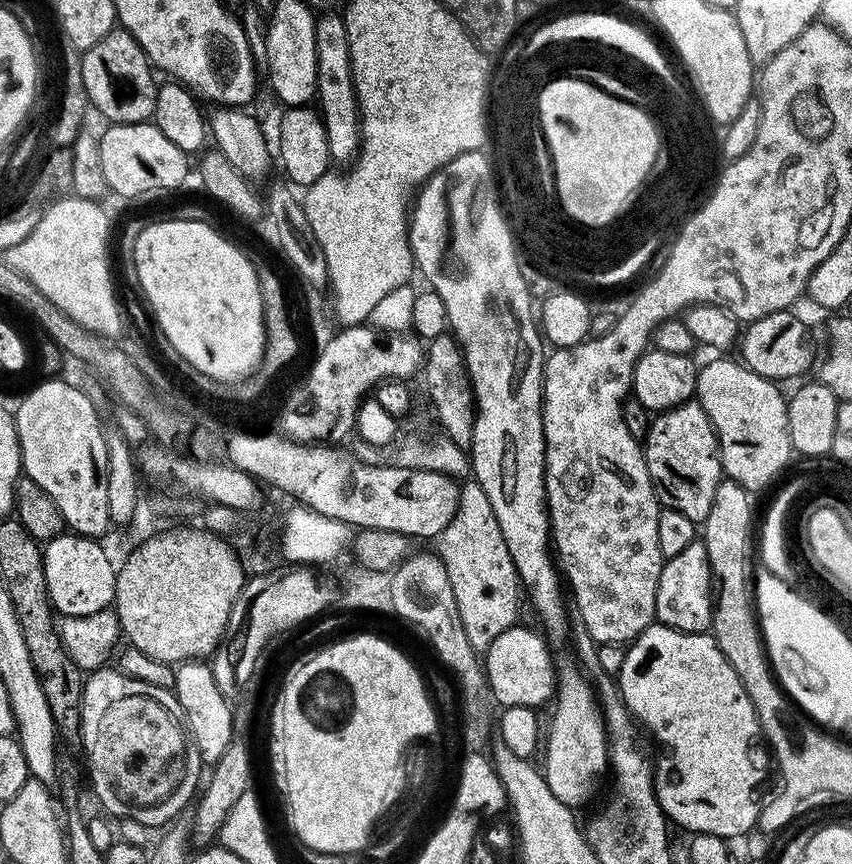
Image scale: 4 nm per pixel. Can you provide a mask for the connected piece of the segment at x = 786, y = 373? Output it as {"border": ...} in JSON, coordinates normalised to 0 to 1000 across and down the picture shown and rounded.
{"border":[[[921,359],[881,372],[872,381],[866,394],[866,412],[885,433],[897,435],[900,440],[917,442],[939,435],[953,421],[953,398],[948,395],[948,384],[944,375],[934,370],[933,360]]]}

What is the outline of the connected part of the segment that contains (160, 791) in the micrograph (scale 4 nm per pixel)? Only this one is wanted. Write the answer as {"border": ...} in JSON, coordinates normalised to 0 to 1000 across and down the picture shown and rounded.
{"border":[[[140,772],[115,773],[100,786],[92,852],[99,860],[100,873],[103,874],[103,898],[108,902],[108,917],[117,925],[119,933],[128,940],[128,946],[156,948],[183,961],[187,954],[196,956],[208,948],[215,941],[211,939],[221,929],[227,929],[236,911],[237,881],[222,851],[217,826],[205,801],[160,787]]]}

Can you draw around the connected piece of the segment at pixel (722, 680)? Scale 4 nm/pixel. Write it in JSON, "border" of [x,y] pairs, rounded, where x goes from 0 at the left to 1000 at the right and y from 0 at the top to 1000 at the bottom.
{"border":[[[768,720],[761,728],[736,747],[732,765],[725,781],[725,795],[728,804],[732,808],[732,816],[741,822],[742,828],[756,839],[763,848],[764,855],[775,860],[775,875],[768,880],[768,902],[770,905],[770,922],[777,933],[779,943],[790,955],[798,958],[809,958],[809,964],[843,965],[851,970],[877,968],[888,957],[892,948],[894,925],[892,926],[892,911],[901,903],[901,892],[907,892],[908,884],[904,878],[904,867],[899,860],[899,853],[892,845],[892,832],[866,785],[862,780],[862,771],[847,757],[847,752],[840,745],[839,736],[825,731],[797,731],[793,727],[783,727],[777,721]]]}

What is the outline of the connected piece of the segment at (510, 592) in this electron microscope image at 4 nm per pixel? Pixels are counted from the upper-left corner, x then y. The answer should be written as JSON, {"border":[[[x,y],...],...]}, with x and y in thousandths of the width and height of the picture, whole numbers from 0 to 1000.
{"border":[[[550,556],[541,561],[538,590],[512,630],[512,641],[526,662],[547,736],[559,753],[569,755],[589,730],[607,721],[613,678],[580,588],[563,559]]]}

